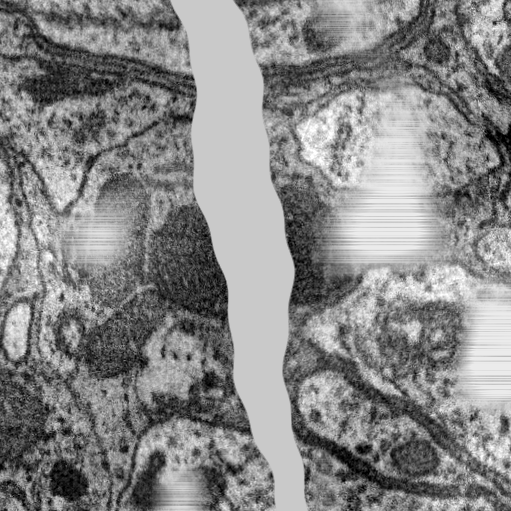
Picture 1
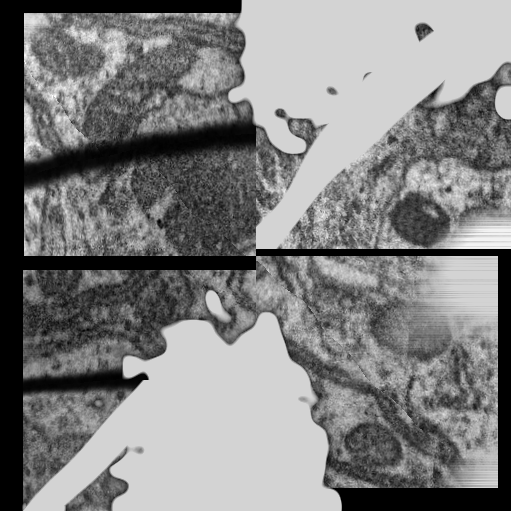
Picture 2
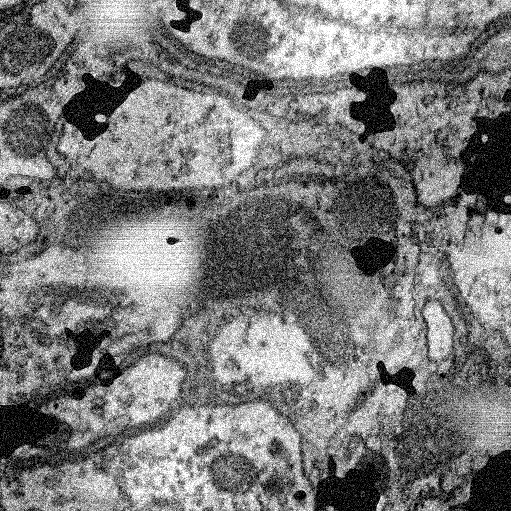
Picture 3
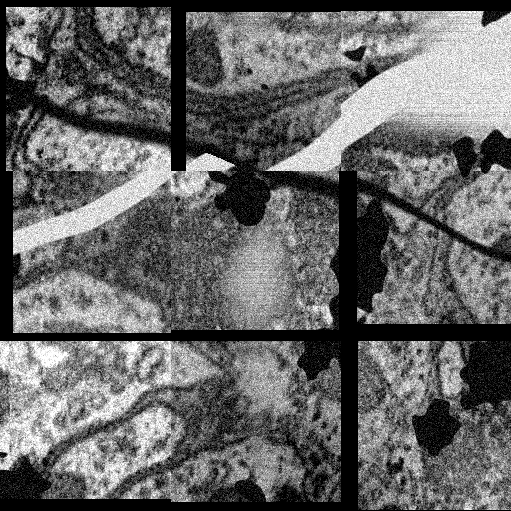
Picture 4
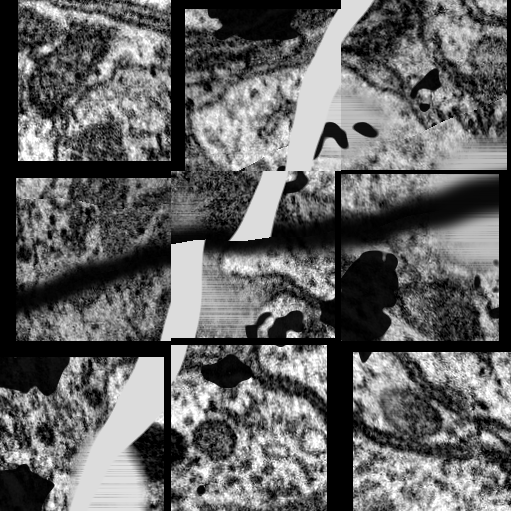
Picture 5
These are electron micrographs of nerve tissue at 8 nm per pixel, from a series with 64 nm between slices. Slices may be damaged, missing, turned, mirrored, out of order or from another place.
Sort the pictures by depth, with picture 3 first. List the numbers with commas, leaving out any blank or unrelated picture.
3, 1, 4, 5, 2

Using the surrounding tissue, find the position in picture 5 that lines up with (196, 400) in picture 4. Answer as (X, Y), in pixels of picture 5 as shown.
(248, 291)

